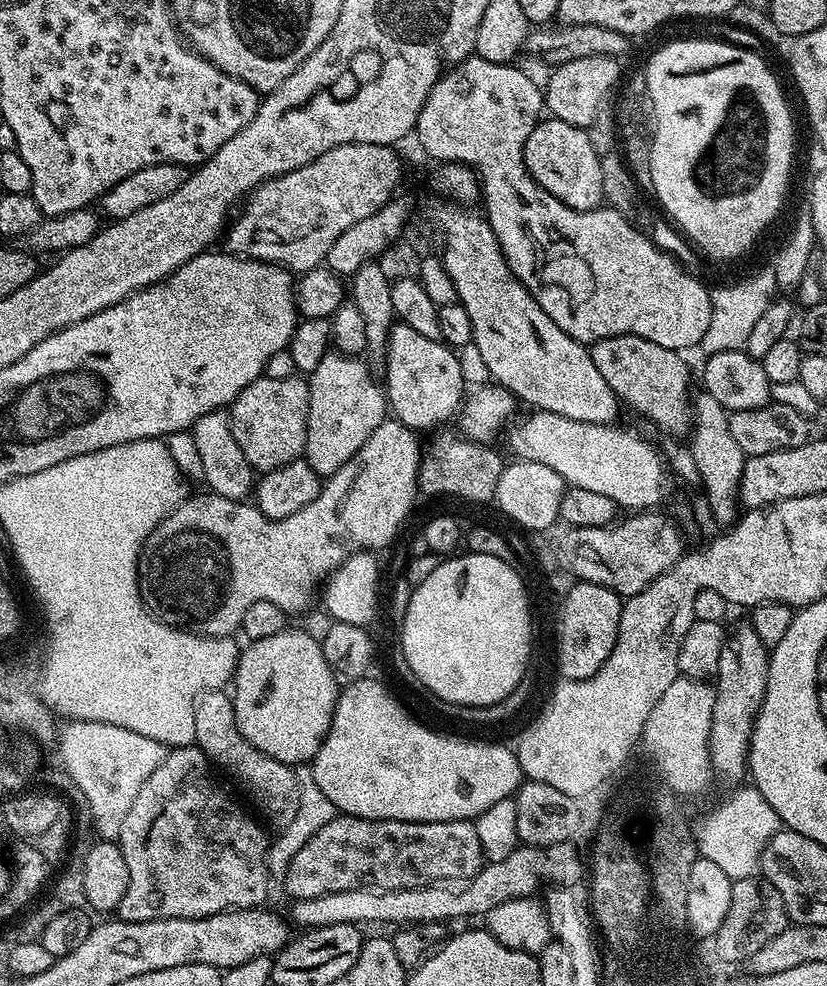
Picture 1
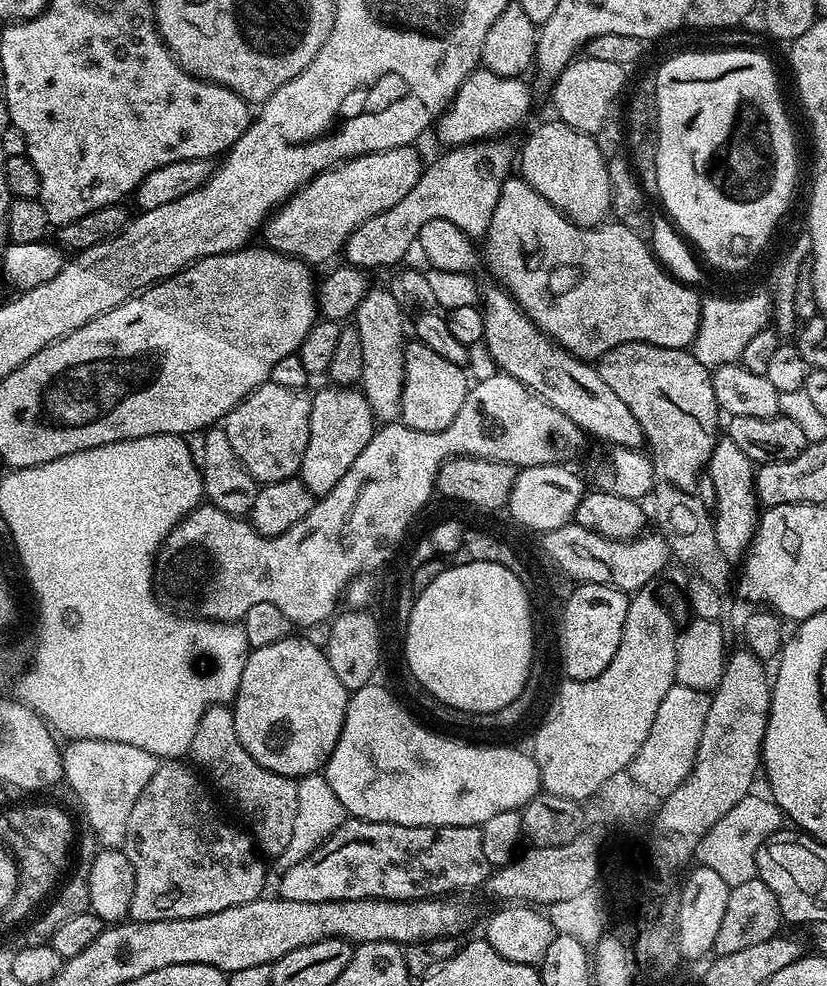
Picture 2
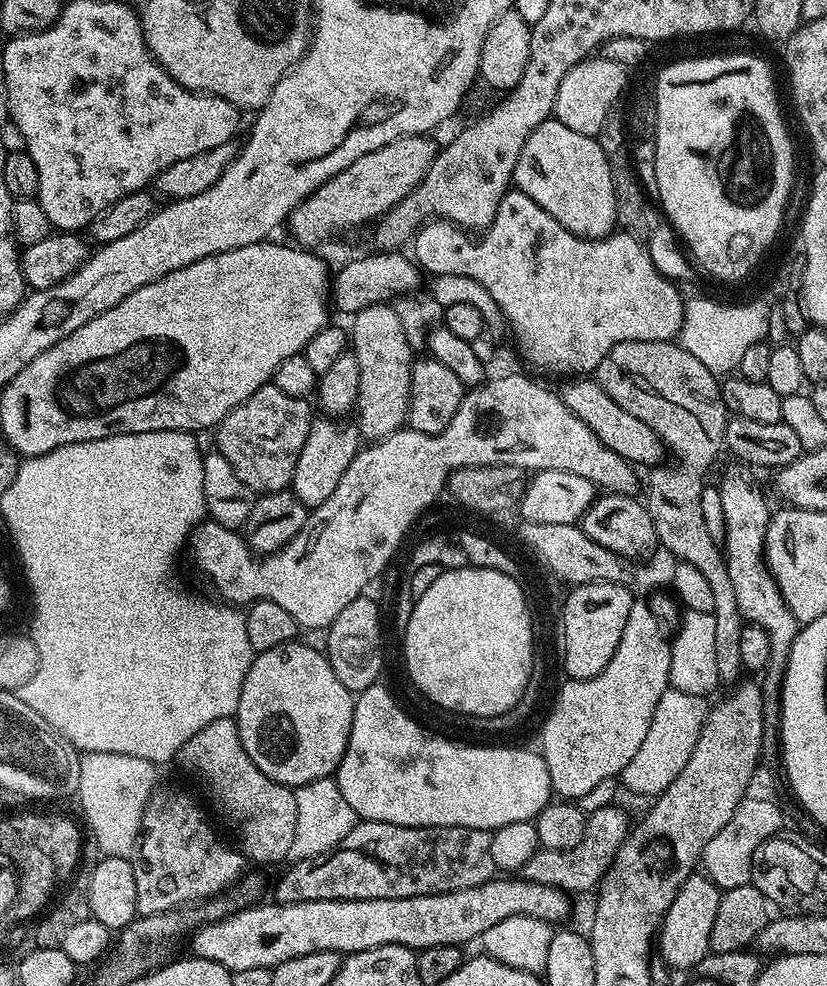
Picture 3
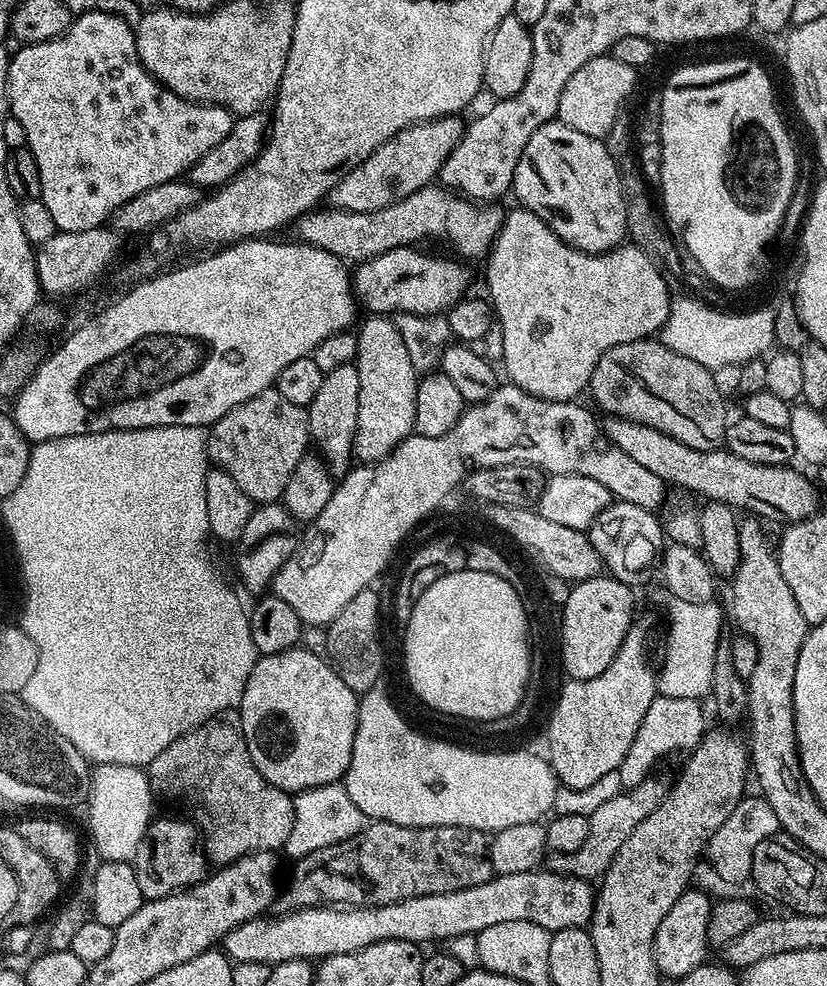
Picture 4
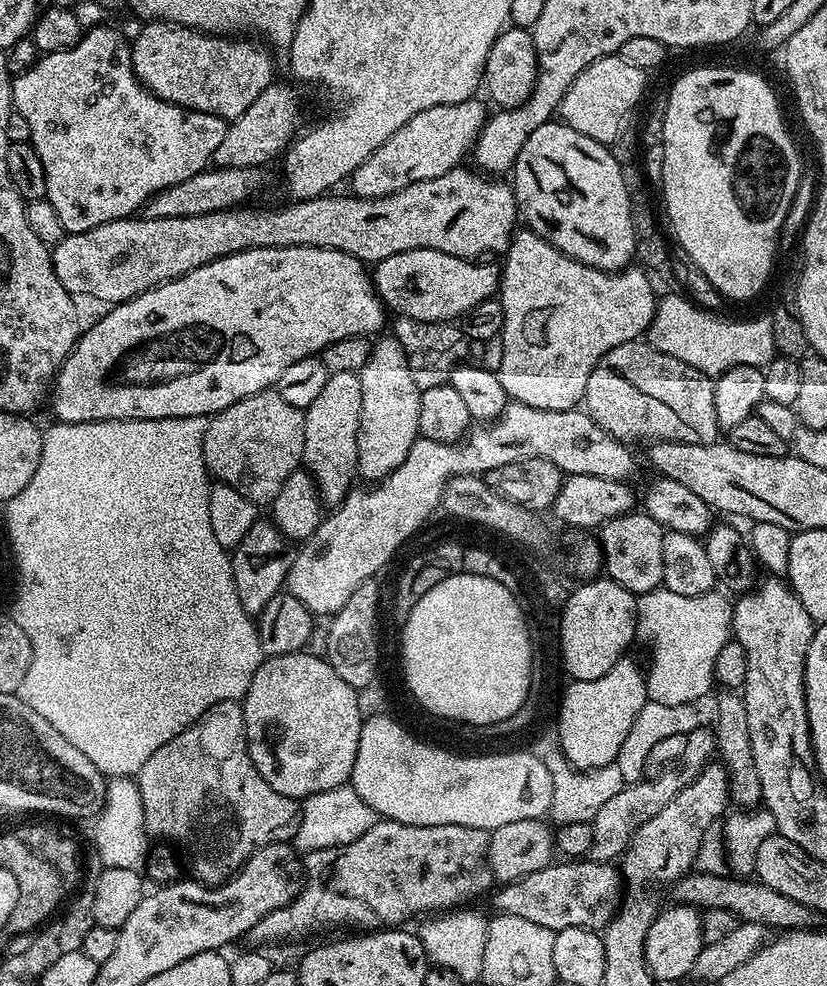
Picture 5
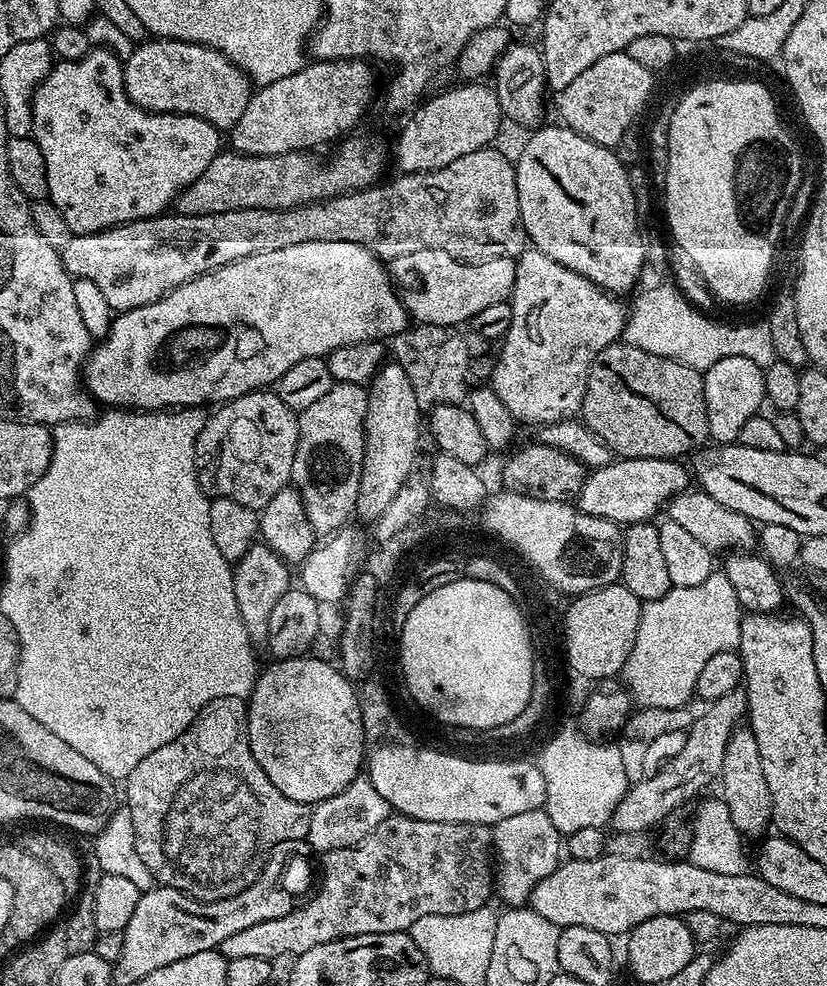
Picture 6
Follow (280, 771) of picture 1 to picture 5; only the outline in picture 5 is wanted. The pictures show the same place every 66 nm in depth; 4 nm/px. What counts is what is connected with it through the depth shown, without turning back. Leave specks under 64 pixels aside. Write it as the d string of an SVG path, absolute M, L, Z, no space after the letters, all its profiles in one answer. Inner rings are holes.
M223 700L210 706L210 710L206 710L206 714L202 714L189 728L182 730L182 734L170 738L170 742L166 742L166 746L158 746L158 750L154 750L154 754L150 754L150 758L146 758L146 766L142 766L142 770L135 777L135 782L140 788L142 810L144 811L144 829L148 832L149 837L156 839L157 836L160 839L157 841L167 842L177 849L180 847L188 855L188 868L192 871L189 872L191 879L207 886L225 884L262 846L291 841L296 835L296 828L300 825L301 805L293 797L278 794L278 790L274 790L274 786L270 786L270 782L266 782L266 778L262 778L262 774L258 774L258 770L250 758L244 706L238 700Z

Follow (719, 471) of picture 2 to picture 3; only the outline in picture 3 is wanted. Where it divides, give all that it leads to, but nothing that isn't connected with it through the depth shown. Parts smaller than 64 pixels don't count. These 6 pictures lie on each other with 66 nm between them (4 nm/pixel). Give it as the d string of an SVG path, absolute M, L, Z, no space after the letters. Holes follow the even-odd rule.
M732 462L725 470L724 477L718 480L722 511L725 514L722 553L730 574L730 586L734 586L734 598L738 602L740 615L747 623L768 632L772 657L763 677L765 680L762 680L762 689L765 697L772 698L780 691L784 666L788 662L792 644L796 641L798 621L794 618L790 606L786 606L764 560L764 535L768 529L770 507L768 508L767 502L764 501L759 486L752 481L751 474L753 475L745 465Z

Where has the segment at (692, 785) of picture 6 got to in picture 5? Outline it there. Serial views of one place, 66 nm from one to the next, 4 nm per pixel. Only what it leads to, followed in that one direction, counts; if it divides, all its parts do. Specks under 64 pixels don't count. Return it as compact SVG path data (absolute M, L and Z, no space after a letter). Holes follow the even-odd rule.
M696 727L686 736L683 743L685 744L680 752L680 760L666 765L653 780L643 778L636 784L625 784L618 790L618 794L603 803L602 808L591 821L594 830L591 859L601 862L619 861L637 830L646 826L646 822L650 822L654 814L660 813L677 794L682 794L682 790L686 790L686 786L690 786L690 782L694 782L694 778L702 774L706 765L713 763L717 751L716 733L711 727Z

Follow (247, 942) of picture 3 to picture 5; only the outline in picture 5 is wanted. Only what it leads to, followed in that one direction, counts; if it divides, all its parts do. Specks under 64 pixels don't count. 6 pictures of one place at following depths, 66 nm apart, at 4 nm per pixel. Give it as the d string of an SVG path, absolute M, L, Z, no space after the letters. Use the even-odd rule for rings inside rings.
M591 858L553 862L526 878L495 889L492 904L497 913L533 928L561 932L567 928L603 930L612 920L622 899L622 876L611 863ZM621 890L621 892L620 892ZM516 919L516 920L515 920Z

